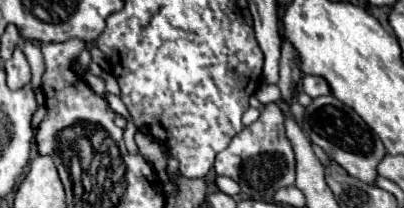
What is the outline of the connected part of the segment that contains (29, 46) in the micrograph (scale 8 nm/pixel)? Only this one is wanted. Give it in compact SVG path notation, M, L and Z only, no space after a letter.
M25 41L23 45L23 53L31 65L31 73L33 73L33 89L35 87L41 87L41 75L45 71L45 65L43 65L43 57L41 57L41 49L37 43L33 41Z

